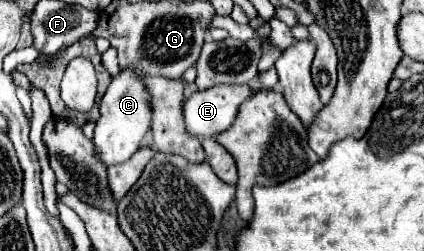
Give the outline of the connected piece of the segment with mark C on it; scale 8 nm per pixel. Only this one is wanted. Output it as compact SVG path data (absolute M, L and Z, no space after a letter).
M120 69L120 73L112 77L100 101L100 119L94 131L94 145L98 157L106 165L126 161L128 157L132 157L132 153L136 153L150 125L152 125L152 95L148 93L144 75L138 73L136 69Z

